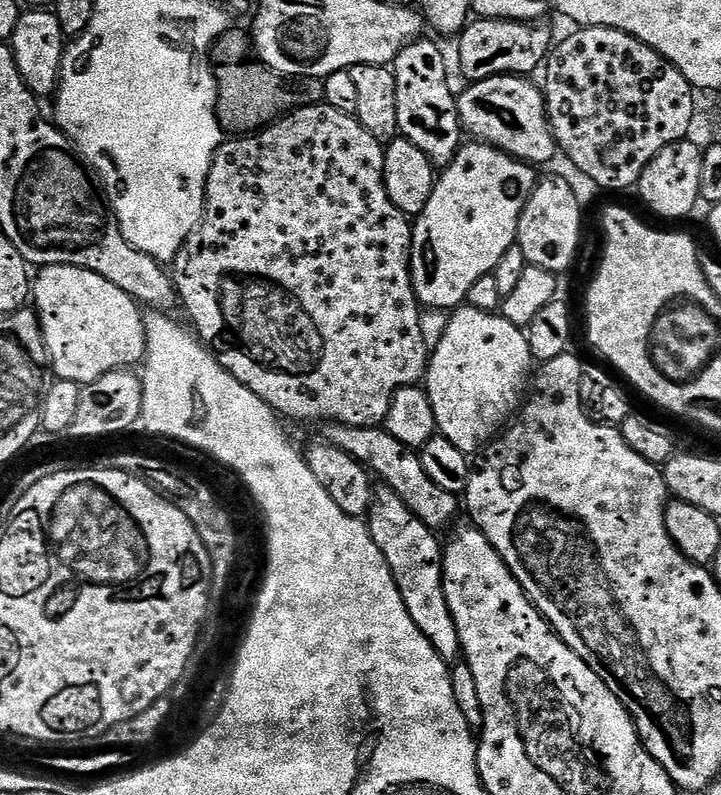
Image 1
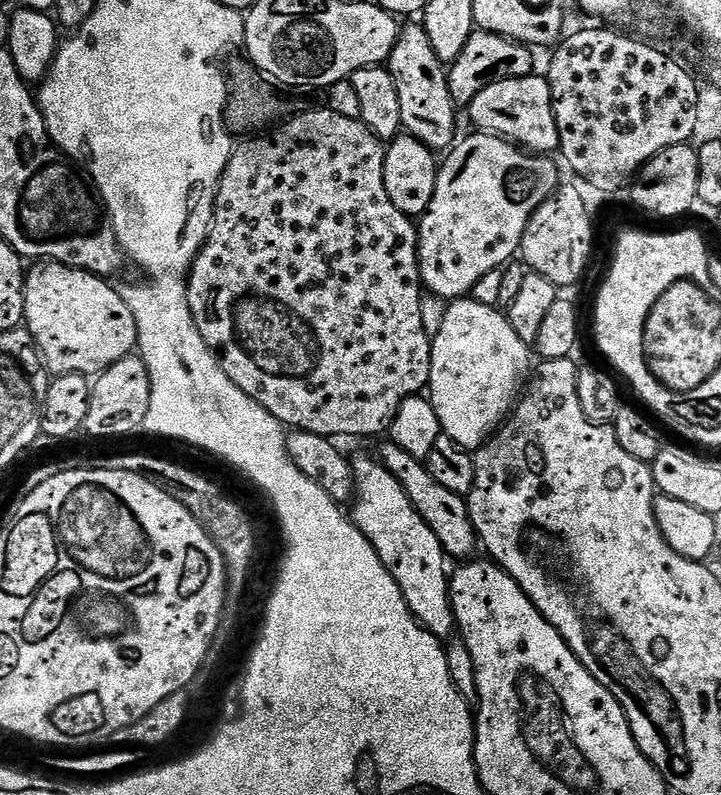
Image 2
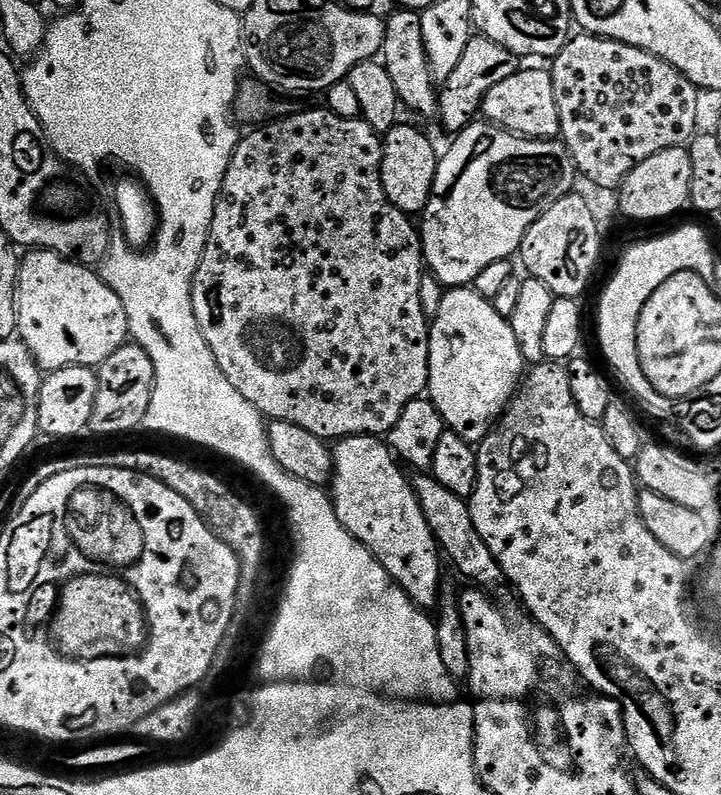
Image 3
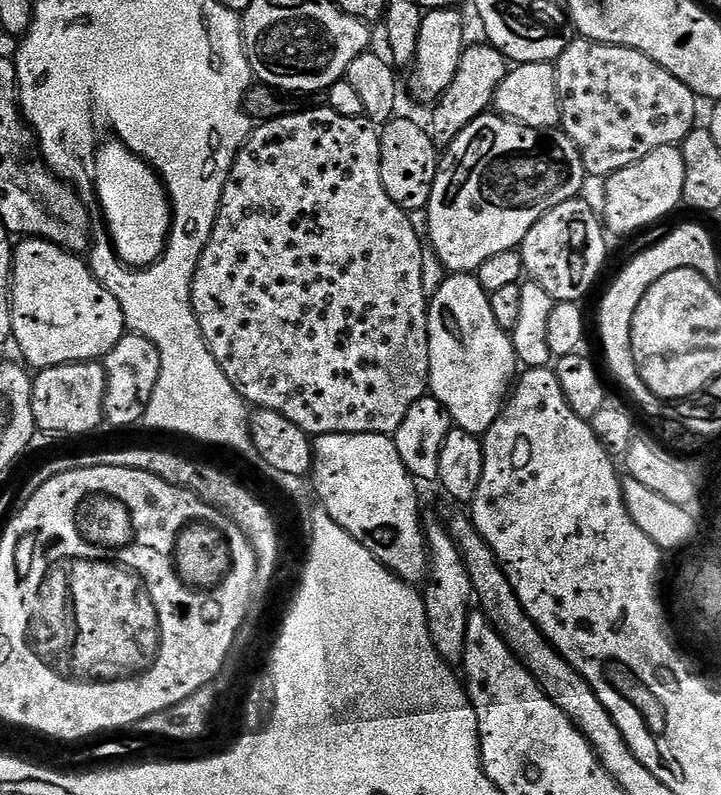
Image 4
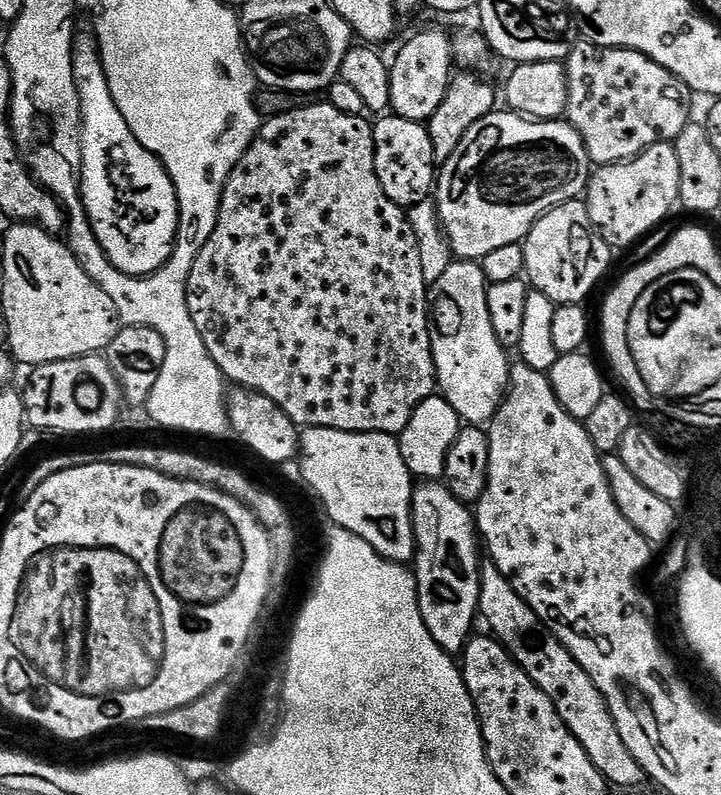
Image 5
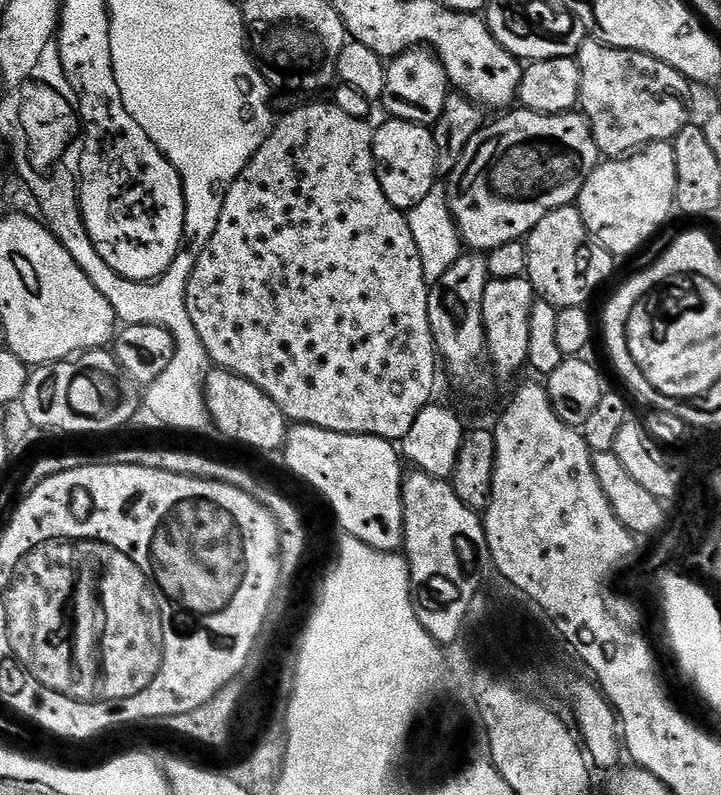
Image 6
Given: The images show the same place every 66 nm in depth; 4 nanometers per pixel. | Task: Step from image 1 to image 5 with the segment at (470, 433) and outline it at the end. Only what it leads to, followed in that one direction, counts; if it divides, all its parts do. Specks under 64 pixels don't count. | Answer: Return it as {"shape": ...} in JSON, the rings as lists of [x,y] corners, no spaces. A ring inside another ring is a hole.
{"shape":[[[457,259],[442,273],[442,278],[428,289],[428,319],[430,321],[430,346],[436,367],[439,395],[460,415],[468,426],[484,426],[495,417],[510,388],[510,359],[505,345],[500,343],[488,305],[489,282],[483,267],[475,260]]]}

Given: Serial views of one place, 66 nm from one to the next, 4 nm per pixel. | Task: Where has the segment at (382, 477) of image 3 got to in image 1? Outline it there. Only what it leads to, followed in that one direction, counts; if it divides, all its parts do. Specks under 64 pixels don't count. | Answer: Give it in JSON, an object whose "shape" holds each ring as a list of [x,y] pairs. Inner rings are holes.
{"shape":[[[387,486],[381,489],[381,492],[379,489],[375,493],[374,503],[366,517],[368,532],[374,538],[378,550],[382,550],[394,574],[396,585],[402,594],[402,602],[406,602],[406,610],[410,618],[414,618],[414,626],[418,626],[418,630],[426,634],[426,638],[443,660],[459,661],[462,649],[458,626],[454,626],[454,618],[446,602],[442,544],[436,541],[437,533],[427,524],[423,524],[406,506],[406,502],[398,498],[396,492]]]}

